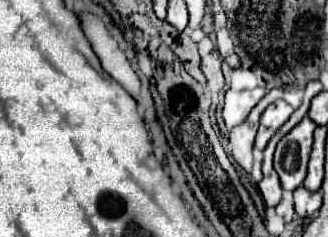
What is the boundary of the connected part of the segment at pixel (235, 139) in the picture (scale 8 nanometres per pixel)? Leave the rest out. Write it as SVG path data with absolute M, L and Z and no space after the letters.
M272 89L268 91L260 103L252 109L252 113L248 115L248 119L240 125L240 127L234 127L230 131L230 147L232 147L232 157L234 161L244 169L244 171L250 171L252 169L252 147L254 147L254 137L256 137L256 131L258 131L258 119L262 115L262 111L276 99L282 97L282 89Z

